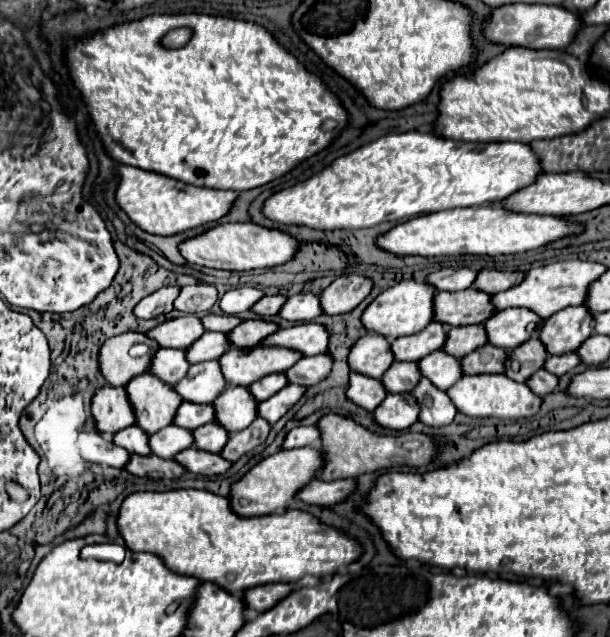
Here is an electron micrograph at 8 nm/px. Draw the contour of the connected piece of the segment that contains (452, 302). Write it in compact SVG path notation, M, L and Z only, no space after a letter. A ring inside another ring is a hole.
M478 288L462 292L438 292L434 298L434 316L450 326L484 324L496 312L490 294Z

